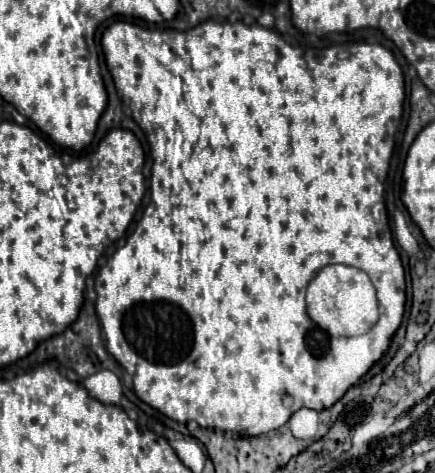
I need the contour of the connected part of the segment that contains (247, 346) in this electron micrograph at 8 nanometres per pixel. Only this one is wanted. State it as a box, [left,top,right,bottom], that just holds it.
[94,20,406,436]

